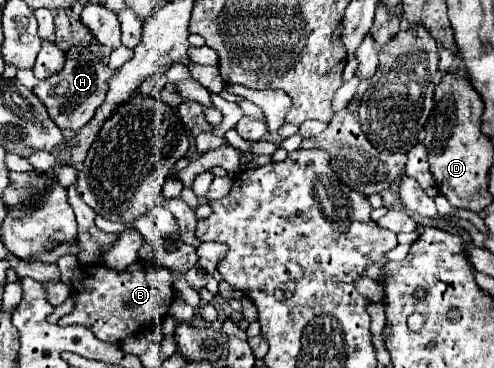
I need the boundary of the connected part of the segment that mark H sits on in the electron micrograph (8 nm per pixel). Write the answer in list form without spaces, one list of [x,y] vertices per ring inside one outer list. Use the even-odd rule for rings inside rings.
[[[71,47],[65,53],[63,69],[51,75],[49,79],[39,81],[33,87],[33,93],[47,107],[47,113],[51,115],[51,119],[61,131],[77,131],[79,129],[79,105],[101,105],[107,93],[107,81],[111,79],[111,73],[115,73],[115,69],[105,65],[101,57],[93,53],[91,49]]]

